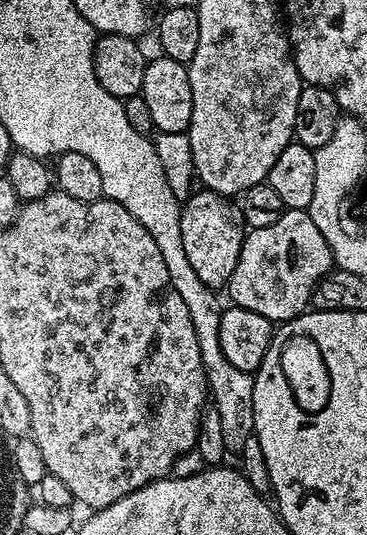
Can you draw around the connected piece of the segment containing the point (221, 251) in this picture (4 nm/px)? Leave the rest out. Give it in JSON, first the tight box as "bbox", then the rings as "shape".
{"bbox":[181,187,245,291],"shape":[[[206,187],[198,191],[192,192],[181,205],[181,243],[185,243],[185,256],[193,271],[197,271],[197,279],[212,291],[219,291],[233,275],[233,267],[237,267],[241,255],[245,236],[244,210],[235,206],[230,196],[212,193]]]}

